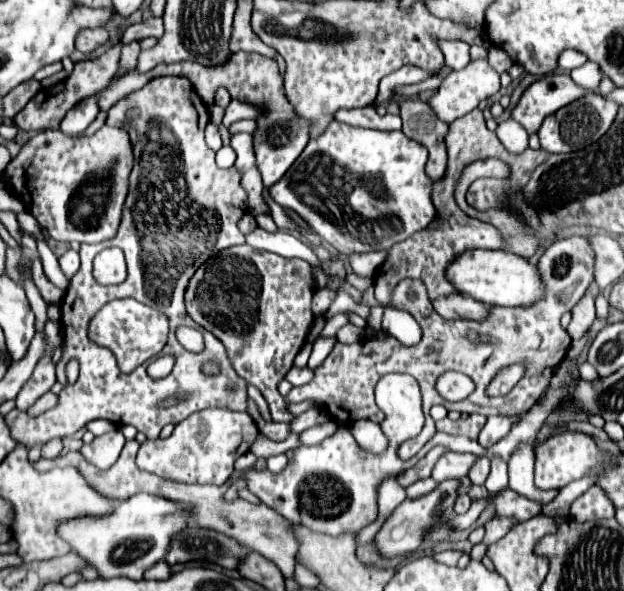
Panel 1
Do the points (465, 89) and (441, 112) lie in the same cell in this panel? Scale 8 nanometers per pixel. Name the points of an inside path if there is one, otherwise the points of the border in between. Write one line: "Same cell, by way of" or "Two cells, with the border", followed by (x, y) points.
Same cell, by way of (451, 96)

